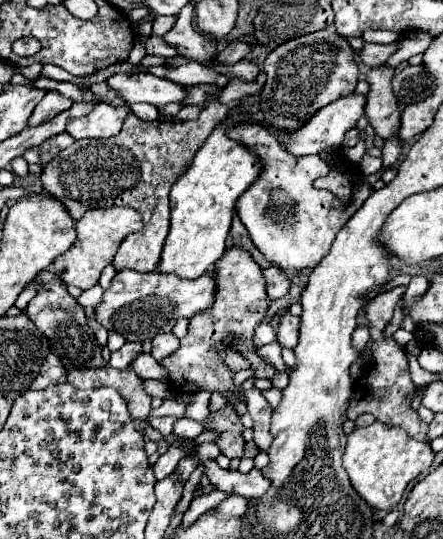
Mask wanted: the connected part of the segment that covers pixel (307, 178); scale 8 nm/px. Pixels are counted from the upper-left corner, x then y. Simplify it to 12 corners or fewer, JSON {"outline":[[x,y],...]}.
{"outline":[[257,121],[229,127],[261,163],[235,207],[287,275],[311,273],[369,197],[313,187],[319,155],[289,155]]}

